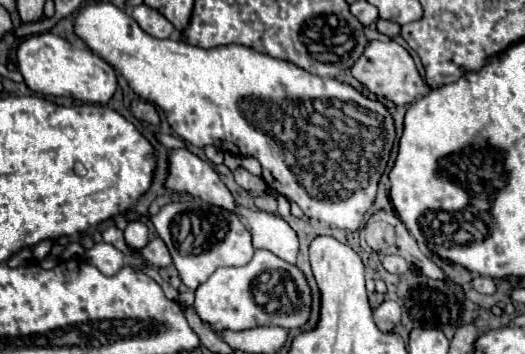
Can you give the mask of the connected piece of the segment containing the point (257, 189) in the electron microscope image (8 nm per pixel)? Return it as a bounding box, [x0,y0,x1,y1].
[233,166,267,196]

